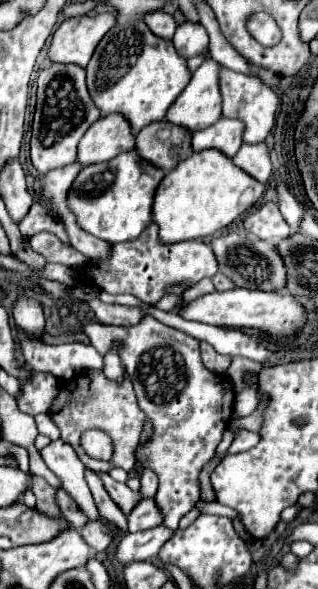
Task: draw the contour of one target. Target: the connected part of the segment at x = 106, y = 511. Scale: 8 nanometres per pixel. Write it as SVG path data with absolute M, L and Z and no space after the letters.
M85 470L85 480L91 488L91 494L95 498L95 504L97 504L97 510L99 510L99 516L103 522L107 524L113 524L117 526L121 532L127 532L127 516L123 514L123 510L109 498L109 494L105 492L101 480L91 472L91 470Z

